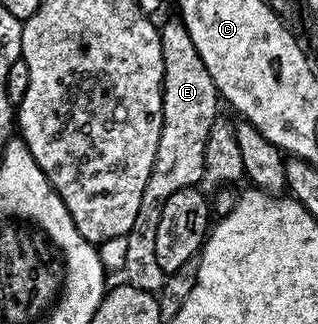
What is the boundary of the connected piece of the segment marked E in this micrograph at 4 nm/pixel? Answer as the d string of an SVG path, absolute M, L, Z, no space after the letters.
M173 19L166 25L163 23L160 28L164 50L160 144L156 146L156 160L152 162L148 186L144 186L144 198L140 198L136 222L132 222L132 230L126 236L128 250L125 251L122 268L125 283L155 294L162 289L167 278L167 273L162 272L160 264L156 262L156 226L160 226L160 210L164 210L164 202L168 202L176 190L202 184L208 130L212 130L220 116L220 97L212 82L212 74L208 74L204 58L196 54L196 46L192 46L192 38L188 38L188 30L181 19Z

